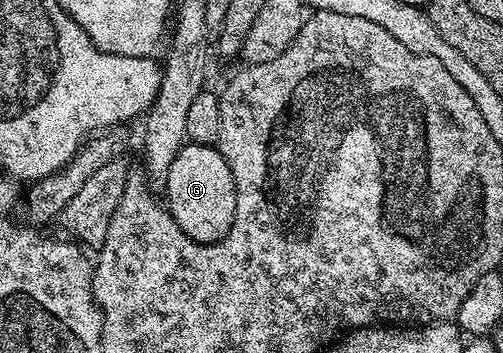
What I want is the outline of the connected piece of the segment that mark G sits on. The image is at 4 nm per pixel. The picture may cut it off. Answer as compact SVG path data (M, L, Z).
M187 142L186 146L180 149L180 153L176 153L176 161L172 161L172 169L168 169L168 181L164 188L164 203L168 208L169 218L176 221L176 225L180 225L180 229L184 229L184 233L188 233L188 237L192 237L192 241L197 243L215 243L224 238L230 231L230 226L234 224L234 214L236 213L236 189L234 188L234 172L231 164L228 162L227 156L223 154L217 146L208 143L191 143Z

